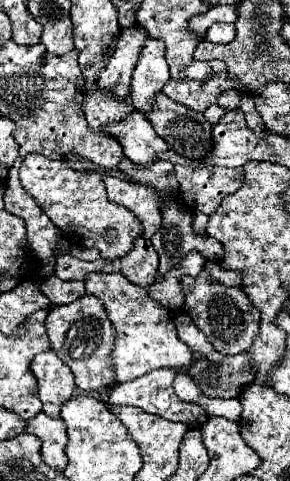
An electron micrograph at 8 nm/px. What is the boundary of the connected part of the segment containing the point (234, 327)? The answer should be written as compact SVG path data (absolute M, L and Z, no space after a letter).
M202 271L198 277L180 279L184 293L184 313L194 321L196 327L206 335L206 339L224 355L244 353L260 331L260 311L250 303L248 295L236 287L222 287L216 281L208 279L208 273Z

